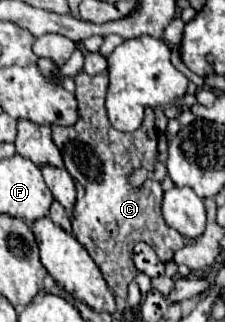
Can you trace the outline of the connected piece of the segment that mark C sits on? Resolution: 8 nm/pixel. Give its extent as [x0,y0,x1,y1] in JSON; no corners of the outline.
[53,72,185,302]

